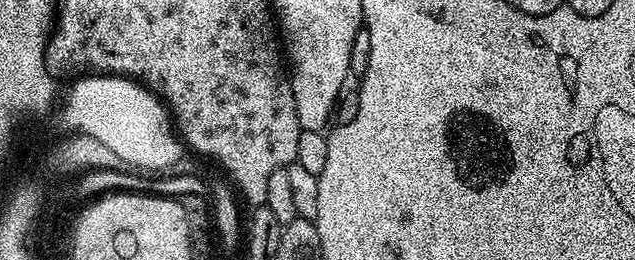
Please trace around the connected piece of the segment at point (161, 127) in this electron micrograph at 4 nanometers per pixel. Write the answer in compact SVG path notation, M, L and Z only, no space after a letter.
M112 75L81 76L69 87L60 117L67 132L97 140L134 169L177 166L184 150L183 142L175 131L167 106L147 87L124 76Z

